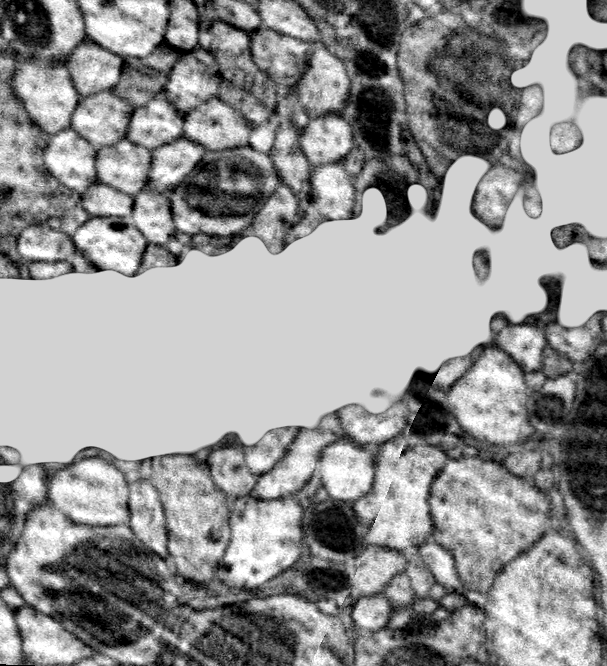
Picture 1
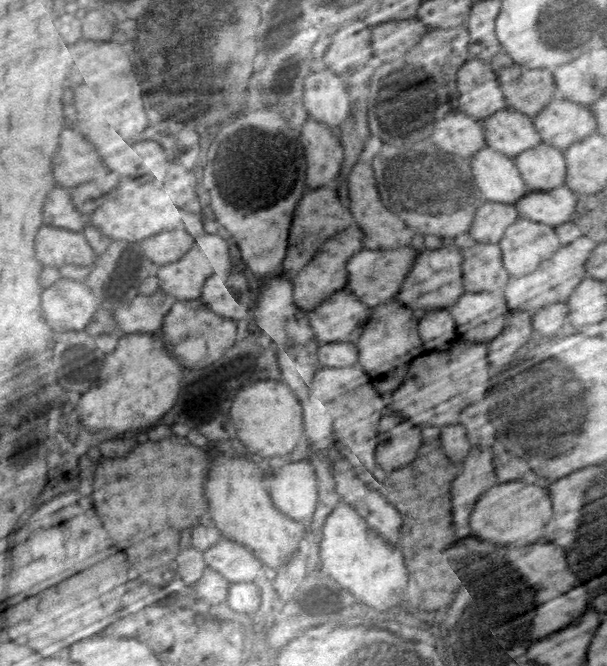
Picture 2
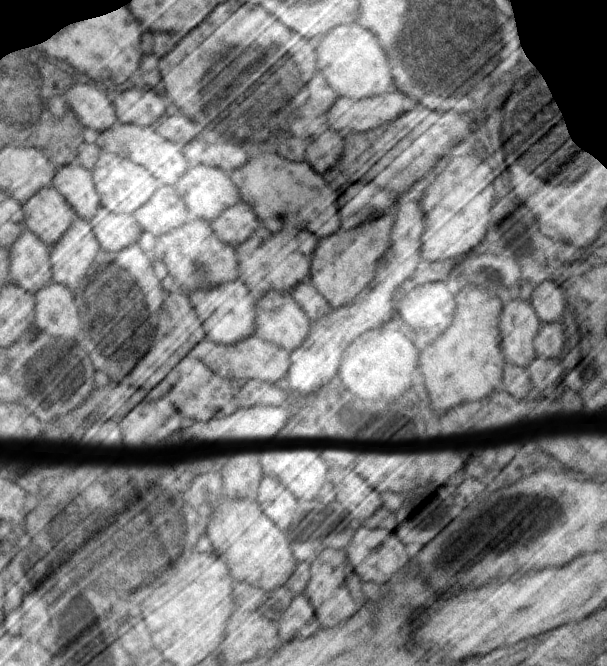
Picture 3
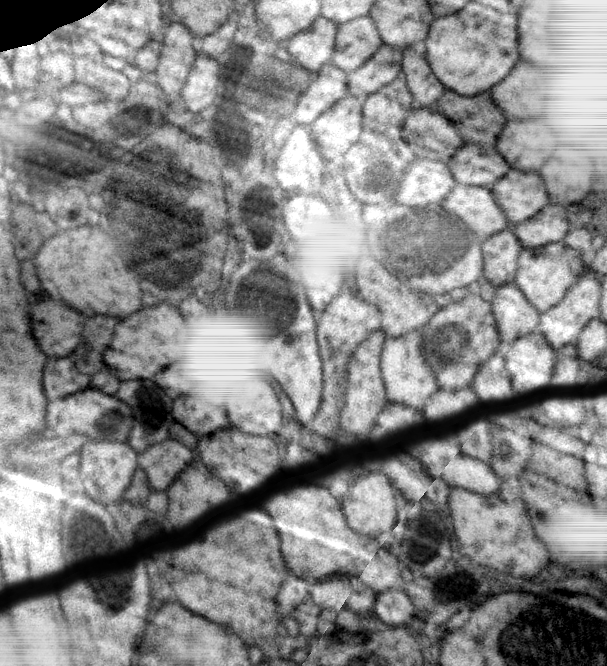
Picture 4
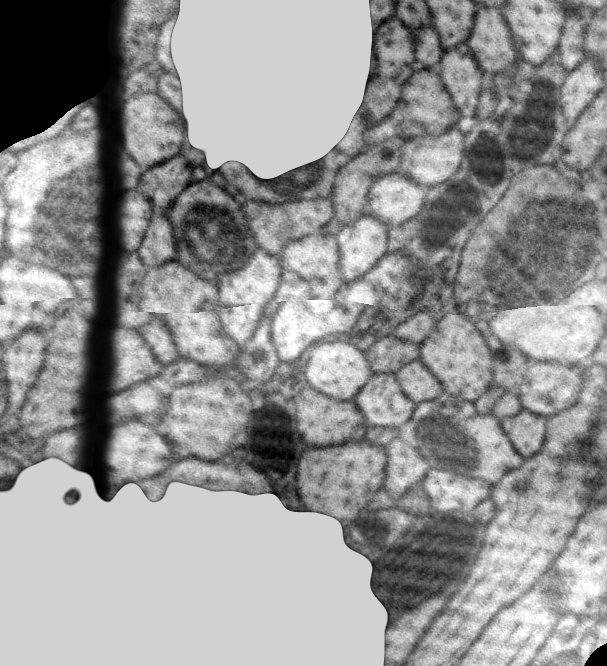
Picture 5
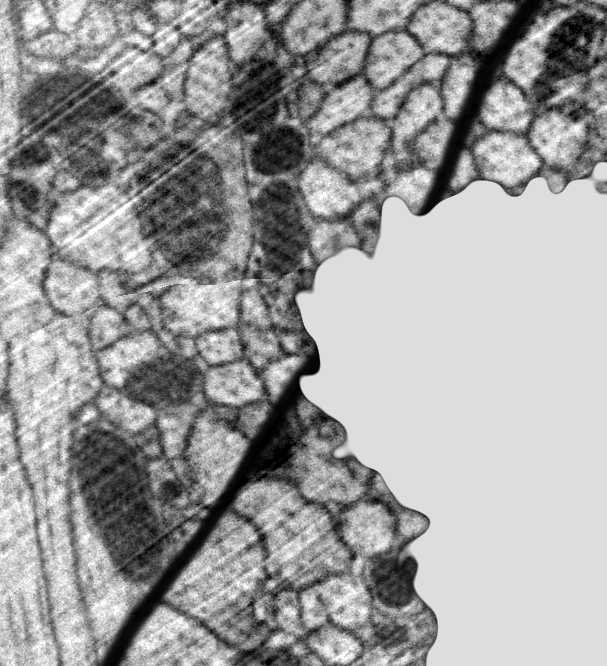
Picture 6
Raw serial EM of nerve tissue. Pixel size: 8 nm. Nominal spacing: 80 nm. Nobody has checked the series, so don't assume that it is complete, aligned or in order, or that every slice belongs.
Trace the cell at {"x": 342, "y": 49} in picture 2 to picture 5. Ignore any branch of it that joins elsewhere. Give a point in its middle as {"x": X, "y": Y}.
{"x": 430, "y": 160}

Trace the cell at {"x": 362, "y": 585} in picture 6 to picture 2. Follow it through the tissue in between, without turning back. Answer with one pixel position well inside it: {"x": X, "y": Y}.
{"x": 238, "y": 564}

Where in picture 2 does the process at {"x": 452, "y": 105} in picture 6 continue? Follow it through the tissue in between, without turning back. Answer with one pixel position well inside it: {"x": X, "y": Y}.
{"x": 481, "y": 21}

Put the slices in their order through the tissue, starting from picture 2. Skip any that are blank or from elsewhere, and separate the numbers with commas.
2, 3, 4, 1, 5, 6

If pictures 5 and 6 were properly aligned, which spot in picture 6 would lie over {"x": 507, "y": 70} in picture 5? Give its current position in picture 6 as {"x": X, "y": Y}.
{"x": 317, "y": 68}

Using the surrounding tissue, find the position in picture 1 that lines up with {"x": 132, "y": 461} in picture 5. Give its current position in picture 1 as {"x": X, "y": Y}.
{"x": 353, "y": 482}

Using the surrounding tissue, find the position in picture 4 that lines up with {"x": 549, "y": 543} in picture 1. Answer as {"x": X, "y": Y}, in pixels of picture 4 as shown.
{"x": 172, "y": 617}

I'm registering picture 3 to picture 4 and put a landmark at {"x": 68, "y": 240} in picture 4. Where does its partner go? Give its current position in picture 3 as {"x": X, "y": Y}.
{"x": 160, "y": 635}

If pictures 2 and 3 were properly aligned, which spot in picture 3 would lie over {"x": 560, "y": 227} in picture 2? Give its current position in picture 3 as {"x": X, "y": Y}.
{"x": 85, "y": 165}

